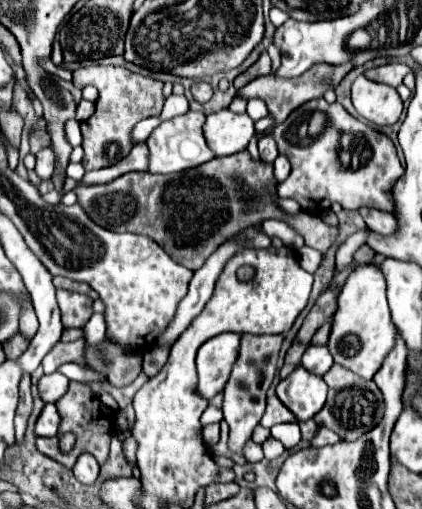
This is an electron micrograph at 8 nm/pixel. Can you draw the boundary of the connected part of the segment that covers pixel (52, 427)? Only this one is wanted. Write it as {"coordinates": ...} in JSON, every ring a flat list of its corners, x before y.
{"coordinates":[[46,405,42,415,38,417,36,423,36,435,38,437,54,437,60,425,60,413,56,409,56,405]]}

